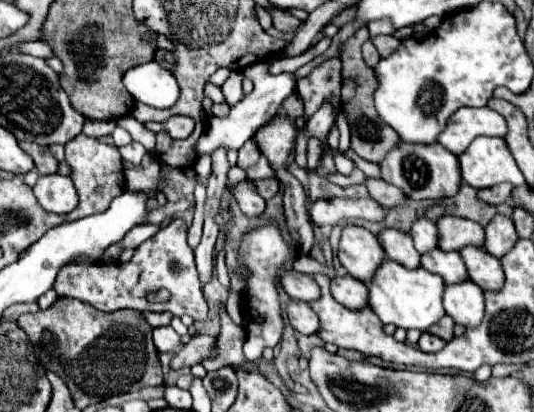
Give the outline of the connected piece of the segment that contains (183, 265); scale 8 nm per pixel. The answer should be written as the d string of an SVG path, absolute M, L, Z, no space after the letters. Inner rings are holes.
M175 217L167 227L163 227L157 235L153 235L151 239L147 239L145 243L141 243L131 261L121 263L121 261L97 261L97 263L89 263L89 265L69 265L65 269L61 269L61 273L55 279L53 289L57 291L59 297L71 297L71 299L79 299L83 303L89 303L91 307L99 309L99 311L117 311L117 309L135 309L135 311L169 311L177 317L181 315L191 315L195 321L207 319L207 301L201 293L201 283L197 277L197 267L195 267L195 257L193 257L193 249L187 245L187 225L183 219ZM159 289L167 289L171 293L171 299L167 303L149 303L147 301L147 293L157 293Z

